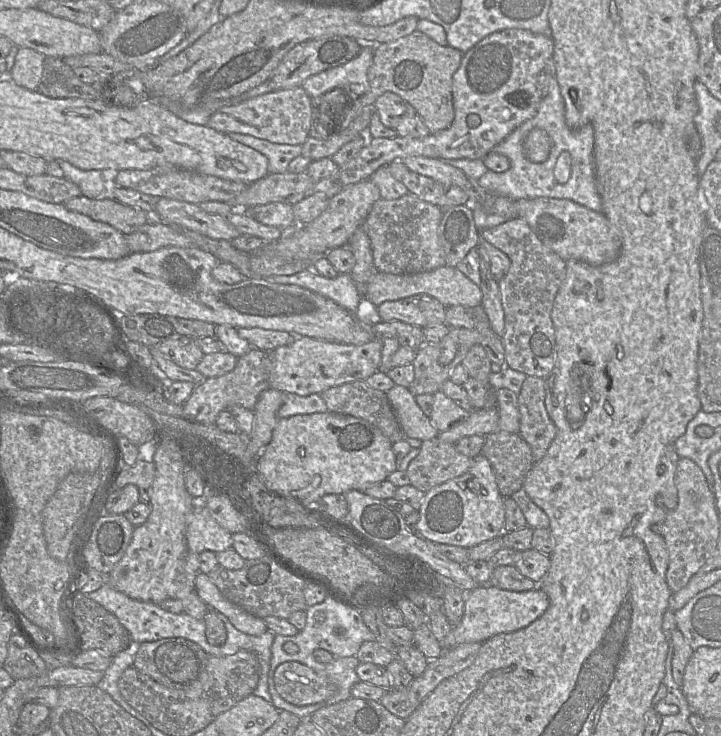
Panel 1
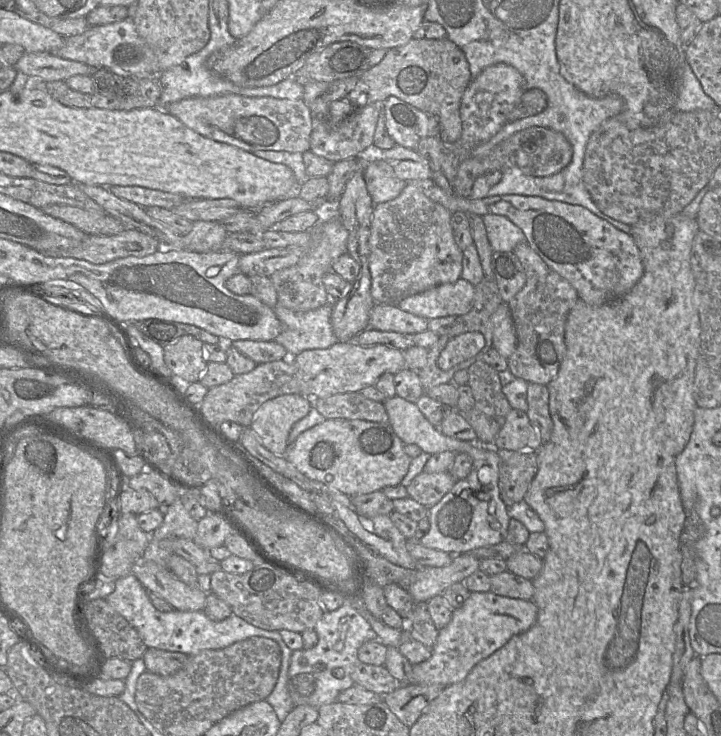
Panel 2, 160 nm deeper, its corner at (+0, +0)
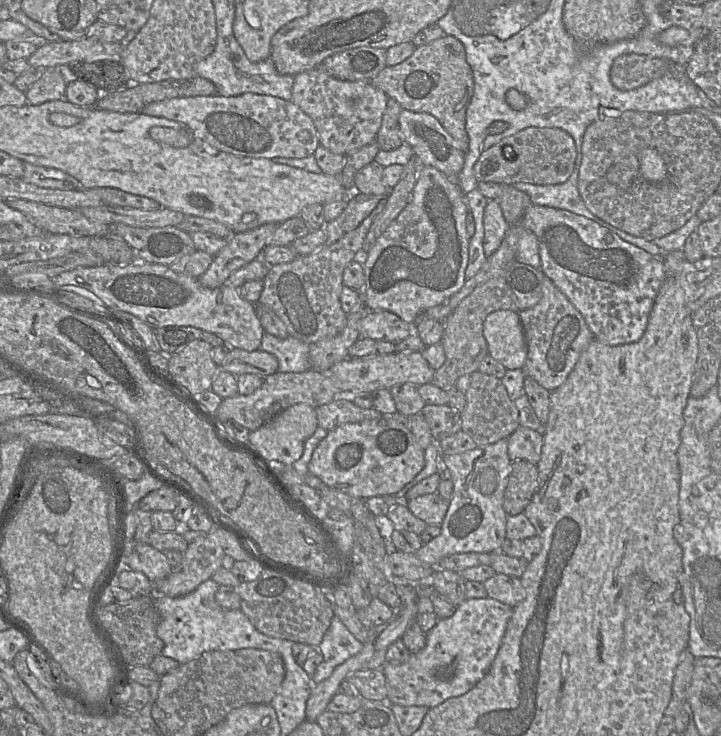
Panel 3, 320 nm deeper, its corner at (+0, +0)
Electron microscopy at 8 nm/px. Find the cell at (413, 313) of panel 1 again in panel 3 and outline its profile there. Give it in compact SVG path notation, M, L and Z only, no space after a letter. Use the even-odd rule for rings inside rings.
M366 310L359 322L360 338L388 341L397 345L413 333L414 325L390 311Z

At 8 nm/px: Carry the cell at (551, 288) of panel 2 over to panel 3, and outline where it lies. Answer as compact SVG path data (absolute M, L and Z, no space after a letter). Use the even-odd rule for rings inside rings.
M546 276L541 300L518 314L527 343L527 357L522 370L525 376L532 377L551 392L567 380L581 353L595 337L582 314Z

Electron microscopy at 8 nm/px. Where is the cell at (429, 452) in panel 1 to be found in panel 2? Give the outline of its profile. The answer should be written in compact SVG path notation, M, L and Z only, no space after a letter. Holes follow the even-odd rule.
M422 471L407 487L408 497L429 509L437 504L455 483L456 481L449 472L427 473Z

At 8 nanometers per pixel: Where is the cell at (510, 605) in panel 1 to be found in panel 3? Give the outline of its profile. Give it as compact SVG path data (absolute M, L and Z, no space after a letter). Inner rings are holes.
M490 598L466 599L455 605L454 614L439 619L426 633L426 645L400 664L386 662L381 667L387 679L390 705L433 708L449 698L469 692L488 672L499 650L513 608Z

